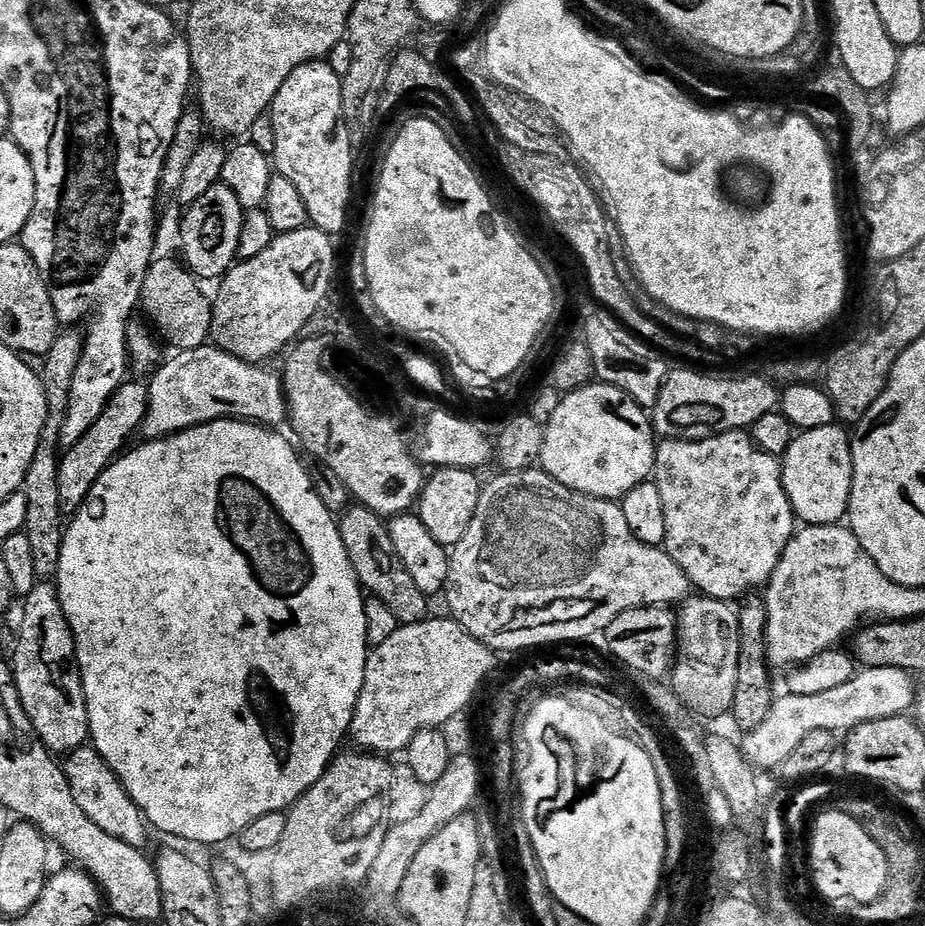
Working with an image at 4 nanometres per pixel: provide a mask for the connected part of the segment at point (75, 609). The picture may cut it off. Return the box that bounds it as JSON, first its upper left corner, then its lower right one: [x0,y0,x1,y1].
[54,420,370,844]

